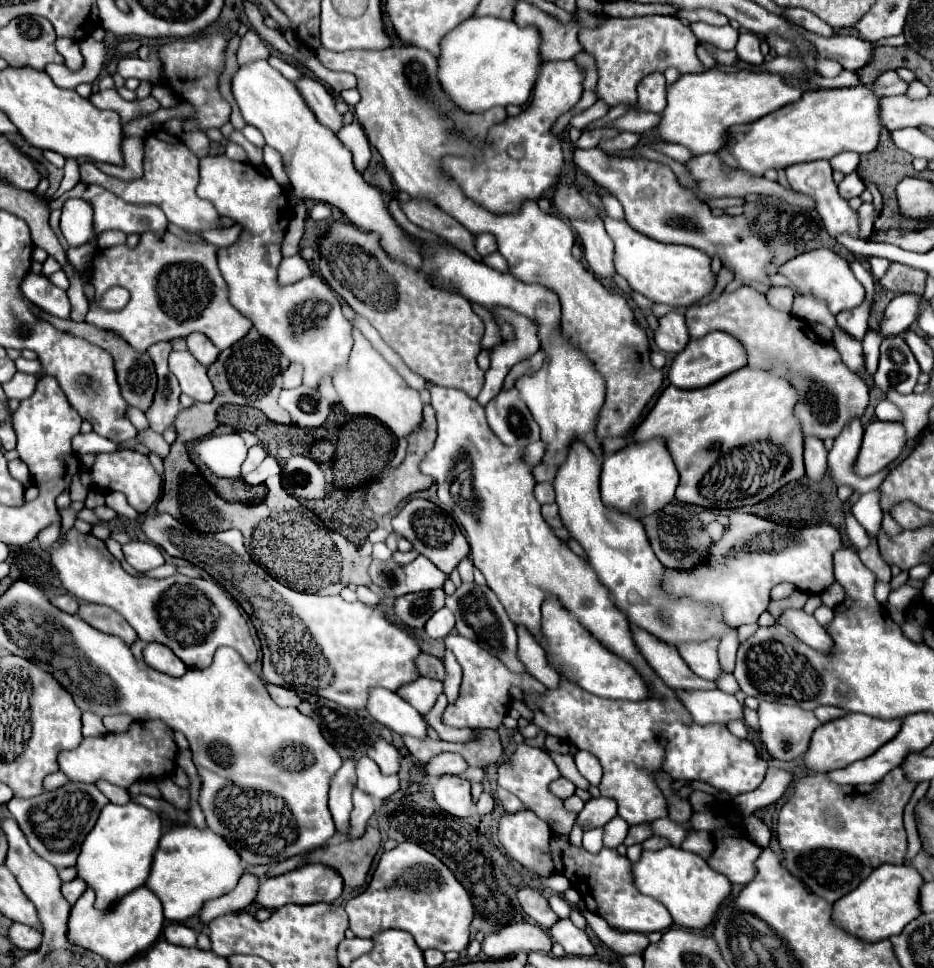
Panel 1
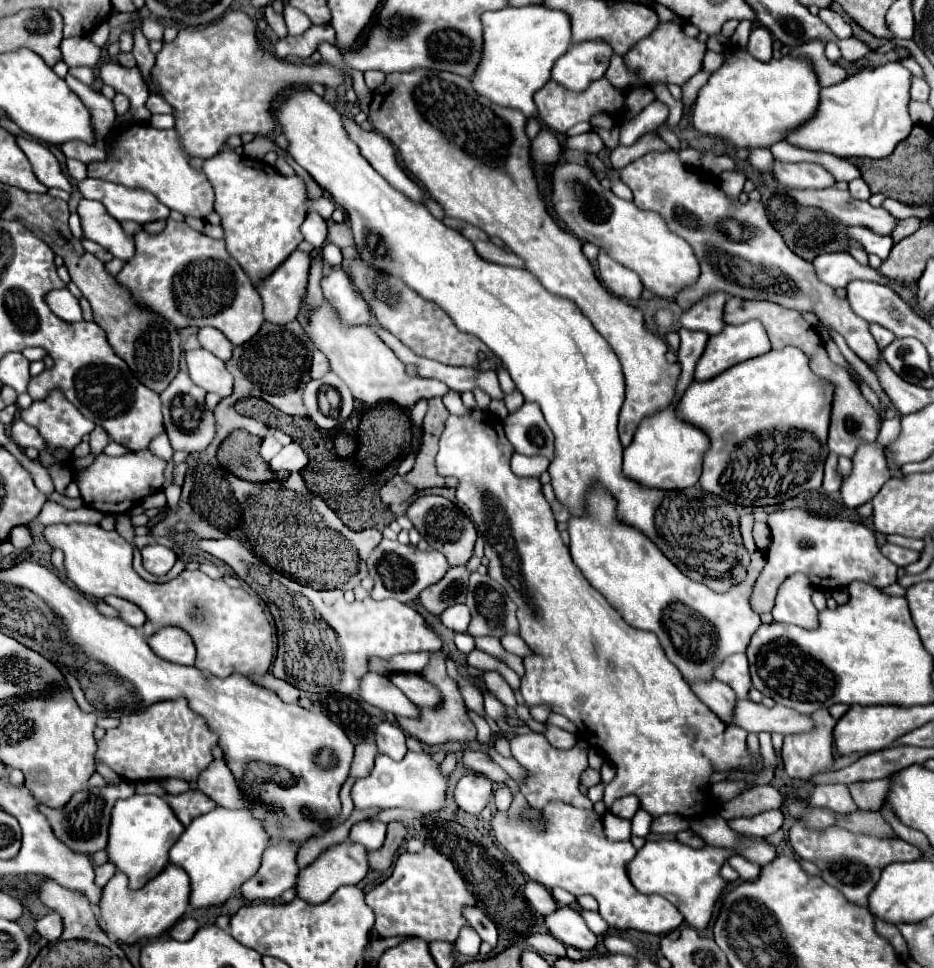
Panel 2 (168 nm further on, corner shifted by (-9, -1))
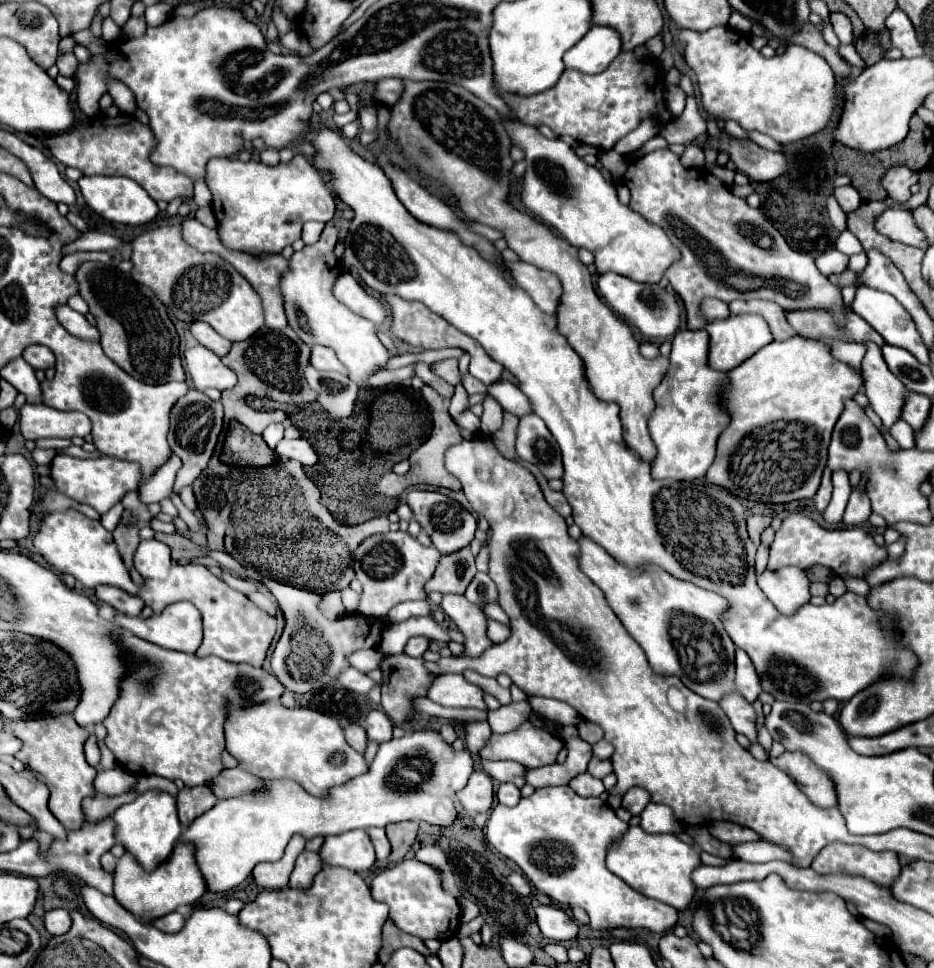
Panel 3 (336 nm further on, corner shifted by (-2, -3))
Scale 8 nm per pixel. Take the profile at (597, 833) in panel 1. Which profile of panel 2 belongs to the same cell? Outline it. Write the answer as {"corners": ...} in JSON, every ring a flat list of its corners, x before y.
{"corners":[[612,813,604,815,604,831,614,841,628,841,630,839,630,825,632,823,628,819,622,819,618,815,612,815]]}

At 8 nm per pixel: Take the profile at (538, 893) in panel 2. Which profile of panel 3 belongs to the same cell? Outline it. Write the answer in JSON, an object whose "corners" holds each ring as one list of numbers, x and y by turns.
{"corners":[[511,873,511,875,507,877,507,881,509,881,509,885,511,885,519,895,523,895,523,897,529,897,529,895,533,893,531,883,529,883,523,875,519,875,519,873]]}

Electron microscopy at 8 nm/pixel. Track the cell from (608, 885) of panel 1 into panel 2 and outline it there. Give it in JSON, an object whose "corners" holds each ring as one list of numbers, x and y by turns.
{"corners":[[550,801,546,809,526,805,520,819,508,819,506,811,496,811,492,829,498,843,516,859,518,867,546,889,562,887,572,895,592,895,600,905,600,915,612,929,638,929,654,935,674,931,684,921,682,913,660,895,642,895,628,879,626,863,636,855,630,841,610,841,604,835,602,817,594,809,574,809,564,801]]}

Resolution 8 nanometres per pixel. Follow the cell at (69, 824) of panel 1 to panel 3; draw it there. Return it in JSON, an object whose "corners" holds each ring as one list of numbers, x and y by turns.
{"corners":[[133,789,115,795,115,797,107,797,107,795,93,795,93,797,85,797,83,799,83,815,87,823,99,823,103,819,107,819,119,805,131,803,135,801,137,793]]}

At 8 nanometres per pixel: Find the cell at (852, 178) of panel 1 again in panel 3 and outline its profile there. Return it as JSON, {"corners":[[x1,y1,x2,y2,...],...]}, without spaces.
{"corners":[[847,185,847,187,837,187,833,195,835,195,835,199,839,201,839,205,841,205,841,209,843,209,845,213,857,211,859,205,861,205,861,195,859,195,859,191,857,191,855,187,851,187,851,185]]}

